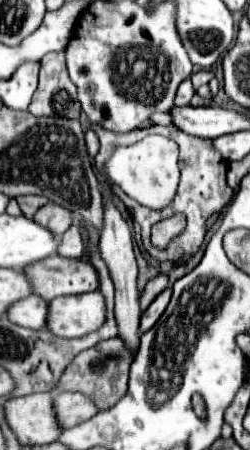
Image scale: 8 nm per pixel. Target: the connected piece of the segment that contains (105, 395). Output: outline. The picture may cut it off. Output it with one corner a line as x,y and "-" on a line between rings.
121,338
103,340
97,346
77,354
77,358
67,366
67,374
61,376
59,390
83,392
89,398
93,398
93,402
97,402
99,410
107,410
109,406
113,406
113,402
119,402
125,396
129,366
131,366
133,358
135,358
135,352
129,350

